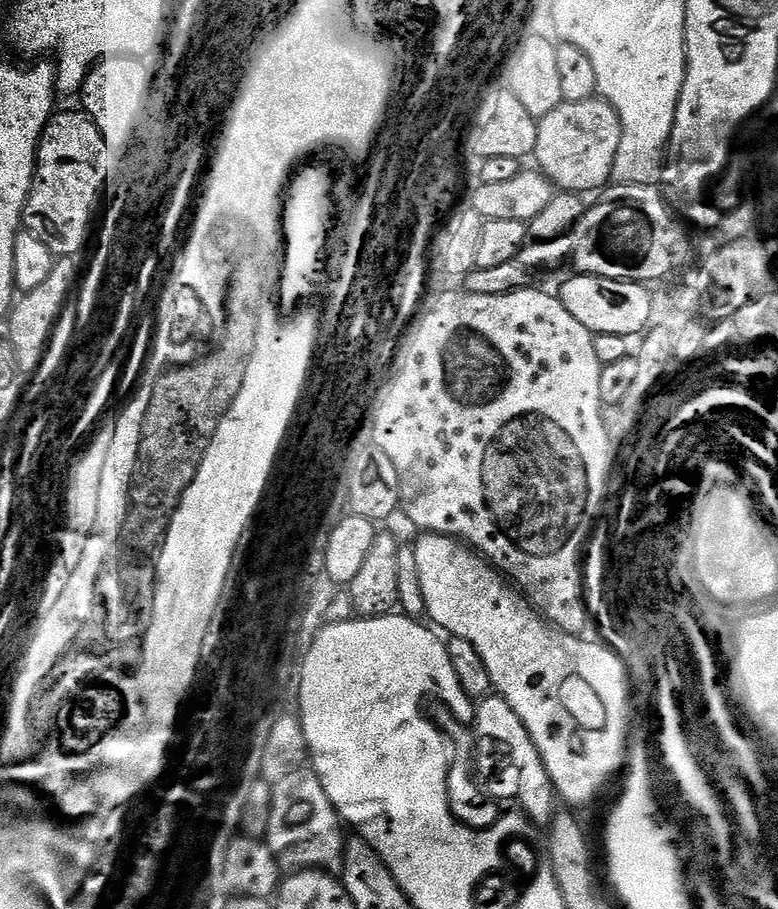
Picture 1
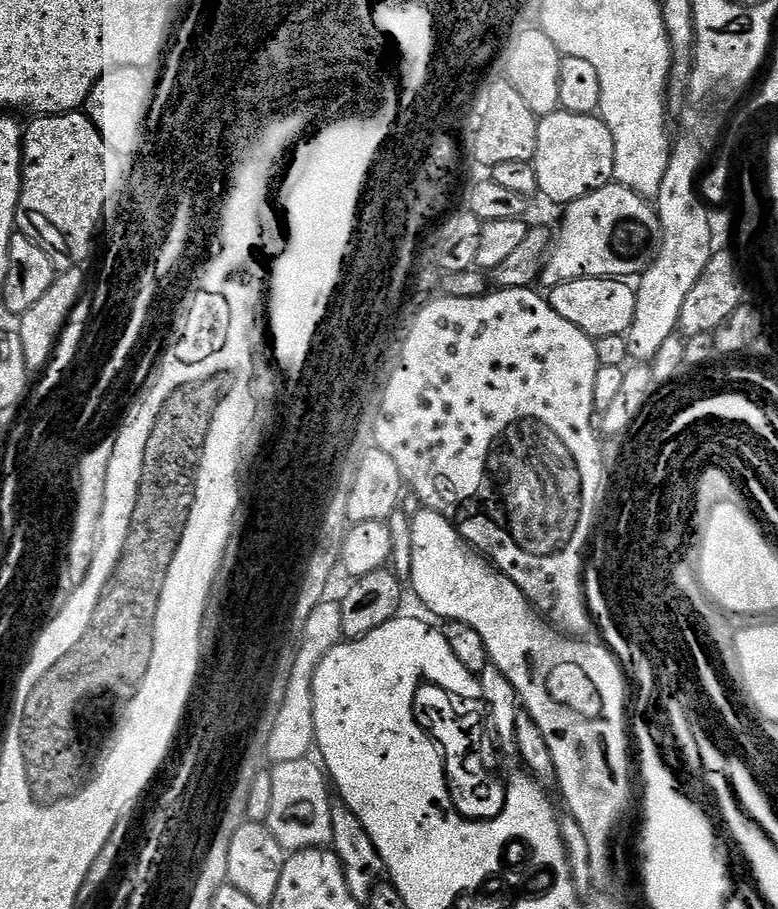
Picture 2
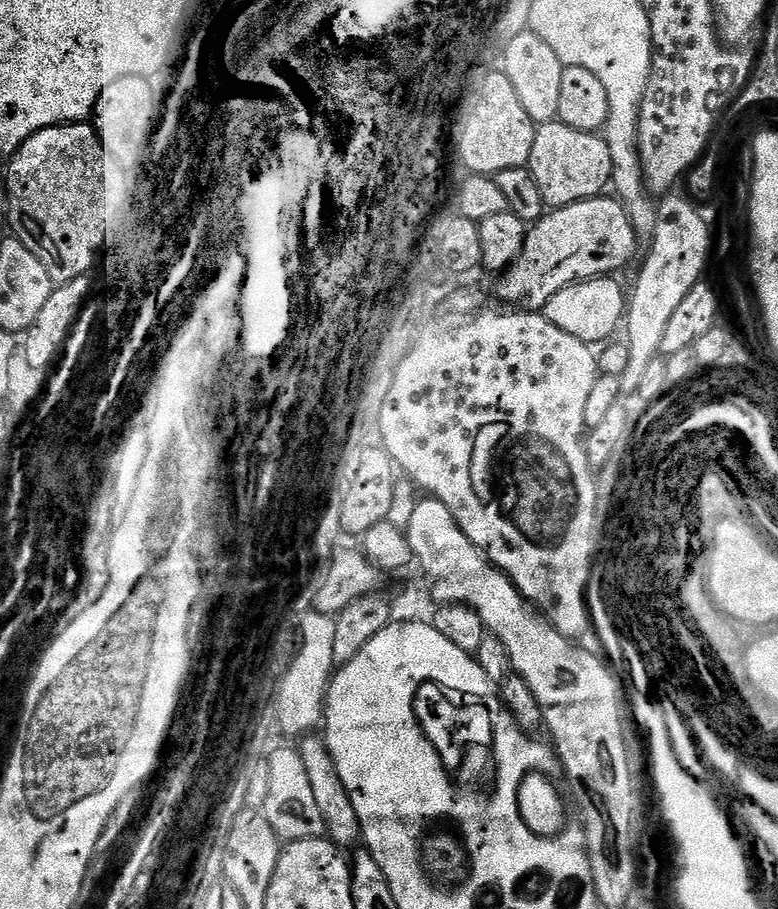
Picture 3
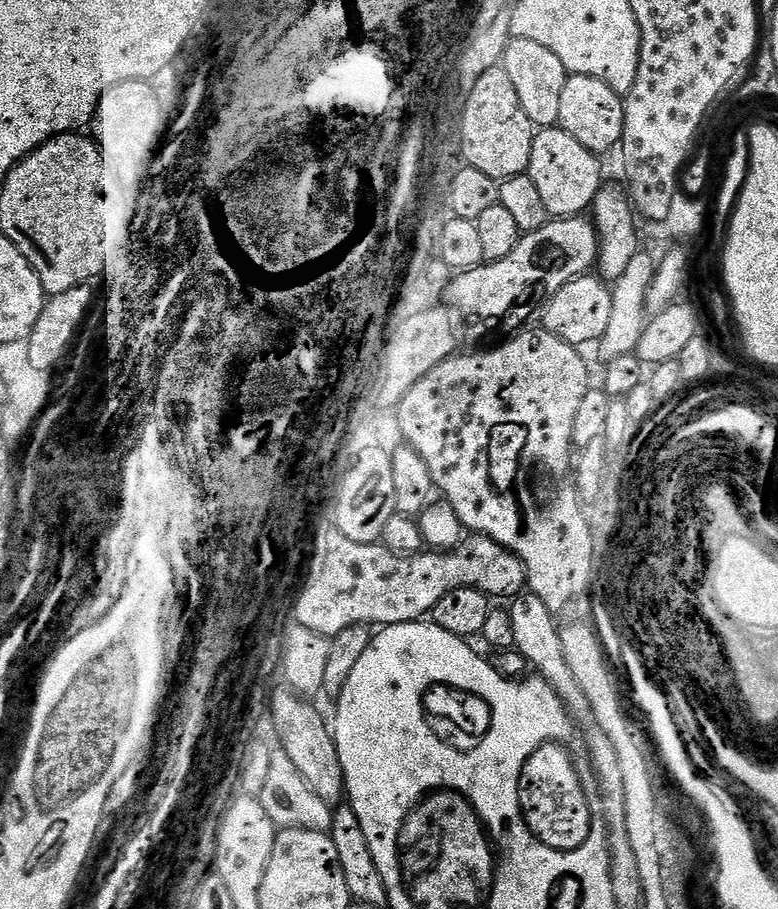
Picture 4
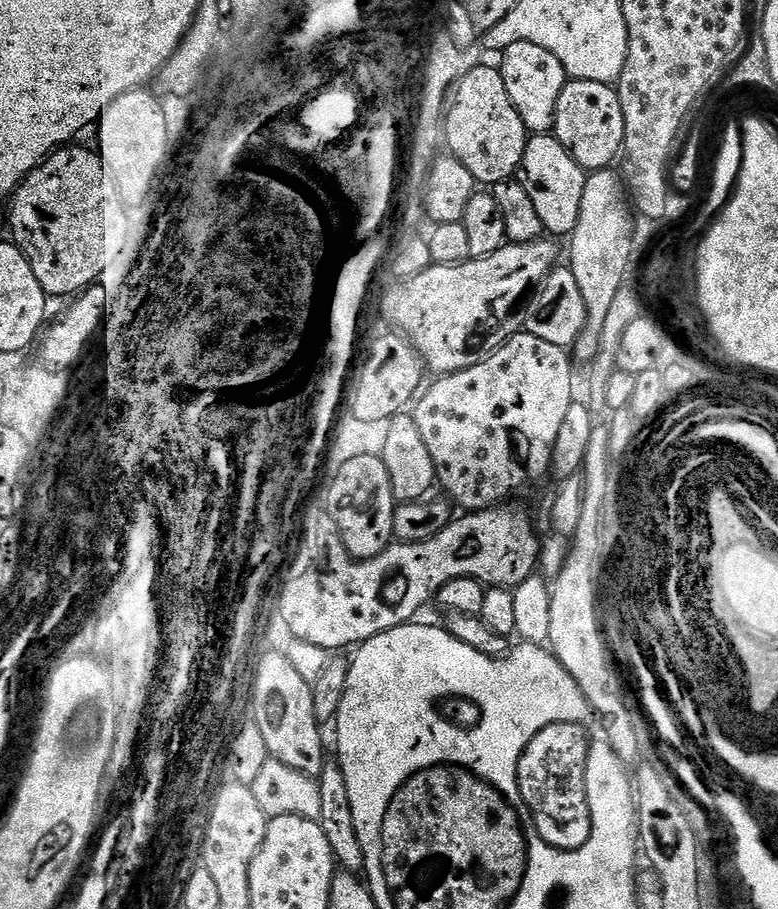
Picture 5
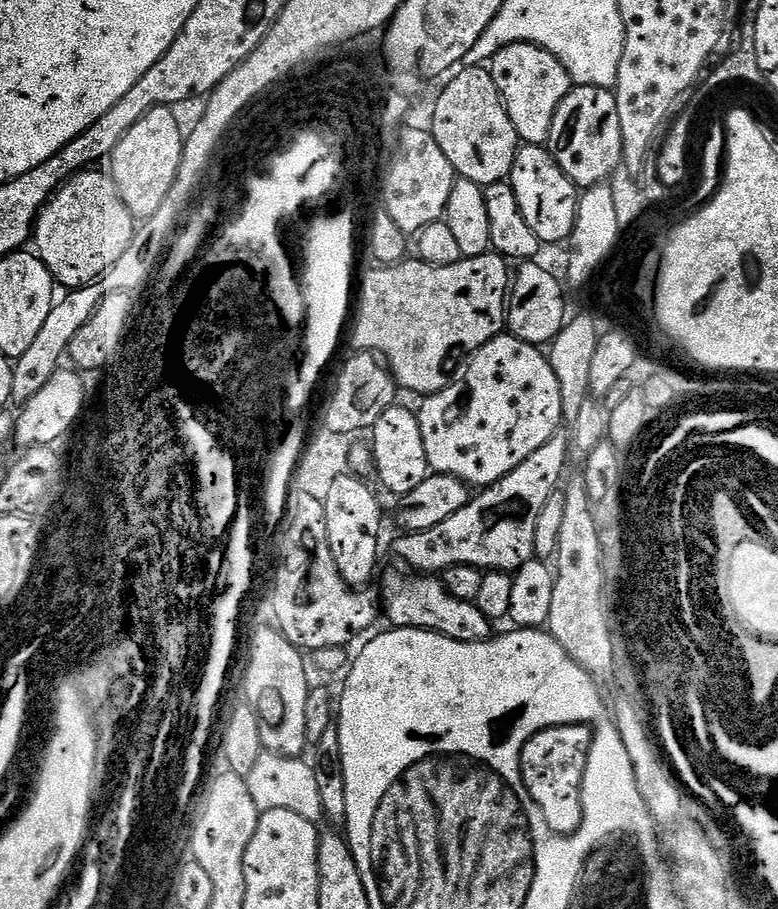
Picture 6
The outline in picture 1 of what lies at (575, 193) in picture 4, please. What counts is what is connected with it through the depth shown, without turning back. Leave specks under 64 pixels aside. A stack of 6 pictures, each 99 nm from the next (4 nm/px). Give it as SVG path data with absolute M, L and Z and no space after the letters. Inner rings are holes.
M599 98L559 104L550 114L539 117L534 153L535 167L560 192L599 193L613 179L614 154L622 138L620 119L610 102Z

